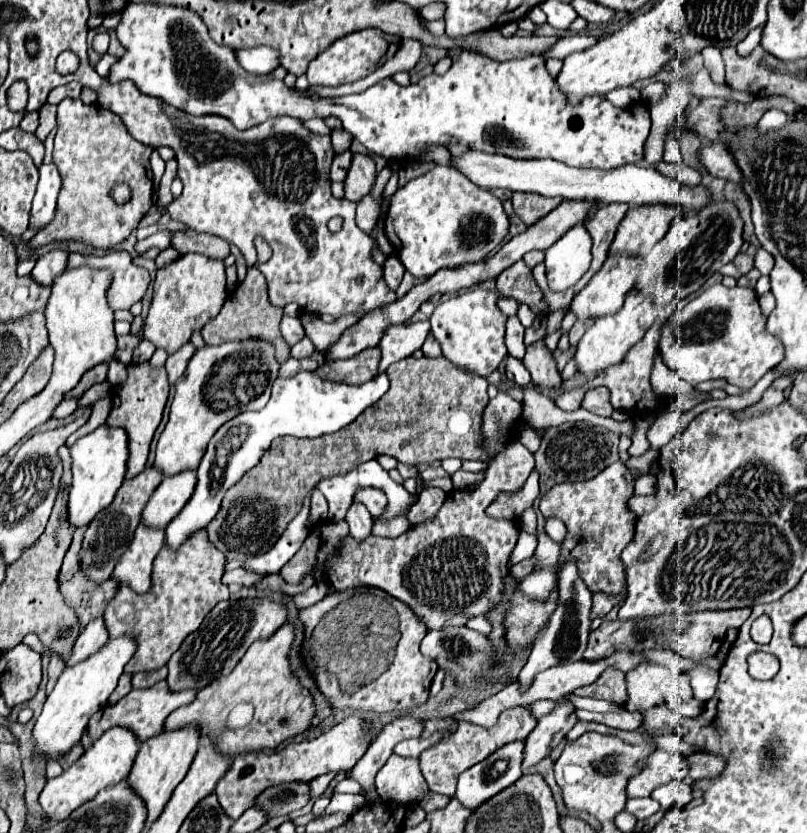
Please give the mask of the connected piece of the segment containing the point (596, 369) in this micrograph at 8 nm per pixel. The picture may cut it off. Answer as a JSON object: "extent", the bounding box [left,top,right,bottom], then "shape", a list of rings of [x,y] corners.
{"extent":[574,290,656,378],"shape":[[[630,290],[622,310],[612,314],[612,316],[598,318],[588,328],[588,332],[582,336],[582,340],[578,342],[578,348],[576,348],[576,354],[574,354],[578,374],[592,378],[592,376],[604,372],[604,368],[610,368],[612,364],[620,364],[620,360],[624,360],[628,350],[644,338],[644,334],[654,324],[654,320],[656,320],[654,304],[648,298],[644,298],[640,292]]]}

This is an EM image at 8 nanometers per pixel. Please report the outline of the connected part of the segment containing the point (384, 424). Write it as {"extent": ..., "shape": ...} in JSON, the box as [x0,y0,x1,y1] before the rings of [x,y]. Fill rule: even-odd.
{"extent":[206,356,488,560],"shape":[[[408,356],[388,366],[386,372],[392,382],[390,390],[348,428],[318,438],[276,438],[260,462],[226,492],[220,512],[206,528],[208,540],[226,560],[242,560],[268,552],[302,510],[306,494],[322,478],[348,474],[358,464],[380,454],[390,454],[410,466],[432,464],[444,458],[486,458],[486,452],[480,448],[480,420],[488,404],[488,382],[484,378],[452,368],[446,356]],[[232,504],[242,506],[230,512]]]}

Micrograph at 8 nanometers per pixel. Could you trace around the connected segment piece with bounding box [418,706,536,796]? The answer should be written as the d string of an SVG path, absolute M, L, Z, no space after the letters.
M522 706L504 710L504 712L500 714L498 722L496 722L492 728L480 728L480 726L470 724L470 722L458 722L458 730L456 730L448 740L436 744L436 746L430 748L430 750L424 750L424 752L420 754L420 758L418 758L418 760L420 760L420 770L422 770L422 774L424 774L426 782L428 782L428 788L430 788L432 792L438 792L438 794L454 796L456 780L458 780L458 776L460 776L466 768L470 768L470 766L474 766L474 764L486 760L492 752L496 752L498 748L502 748L502 746L508 744L508 742L524 740L524 738L532 732L534 726L536 726L536 720L534 720Z

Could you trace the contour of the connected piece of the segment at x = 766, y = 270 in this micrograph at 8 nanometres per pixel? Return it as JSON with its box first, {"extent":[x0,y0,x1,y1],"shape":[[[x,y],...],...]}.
{"extent":[754,248,774,276],"shape":[[[758,248],[756,258],[754,258],[754,266],[756,266],[764,276],[768,276],[768,274],[772,272],[772,264],[774,264],[772,254],[770,254],[770,252],[764,252],[764,248]]]}

